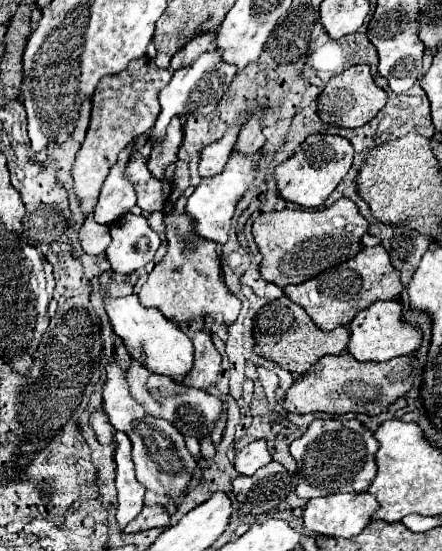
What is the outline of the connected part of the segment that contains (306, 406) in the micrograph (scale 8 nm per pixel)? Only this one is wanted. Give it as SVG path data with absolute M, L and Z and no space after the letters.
M350 353L328 355L318 359L300 379L292 383L284 397L284 409L296 415L306 413L330 413L330 415L346 415L346 413L364 413L378 415L390 403L400 399L412 385L416 375L418 361L416 357L396 357L384 363L358 363Z

